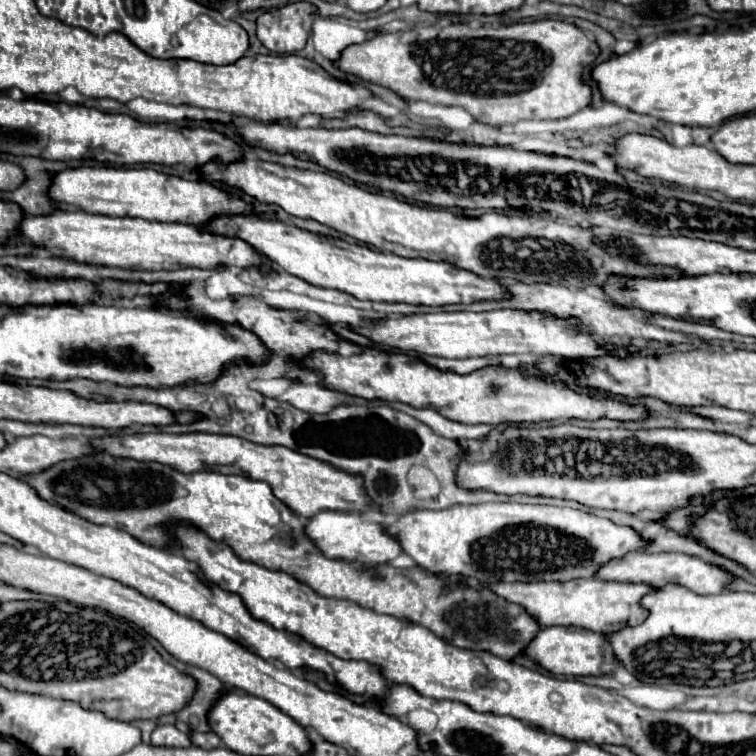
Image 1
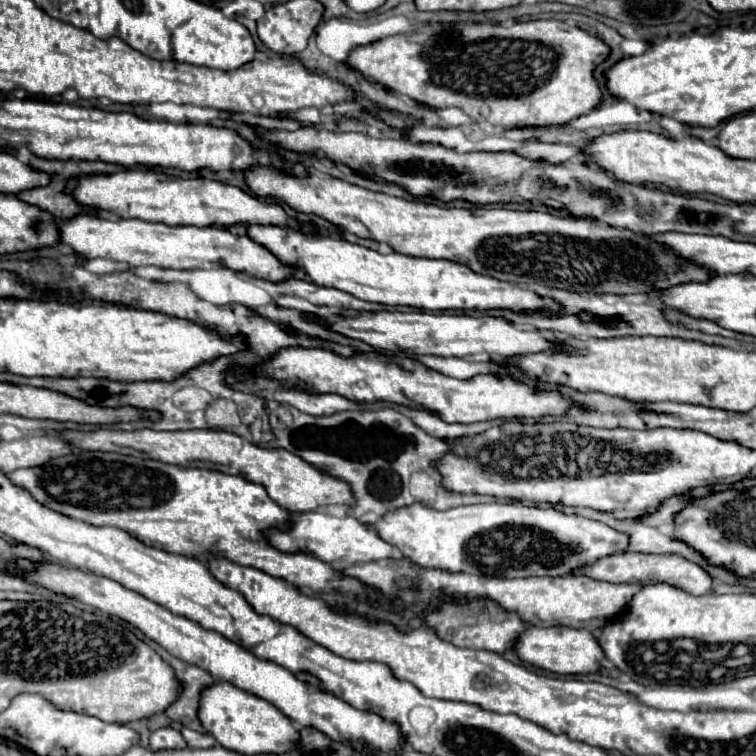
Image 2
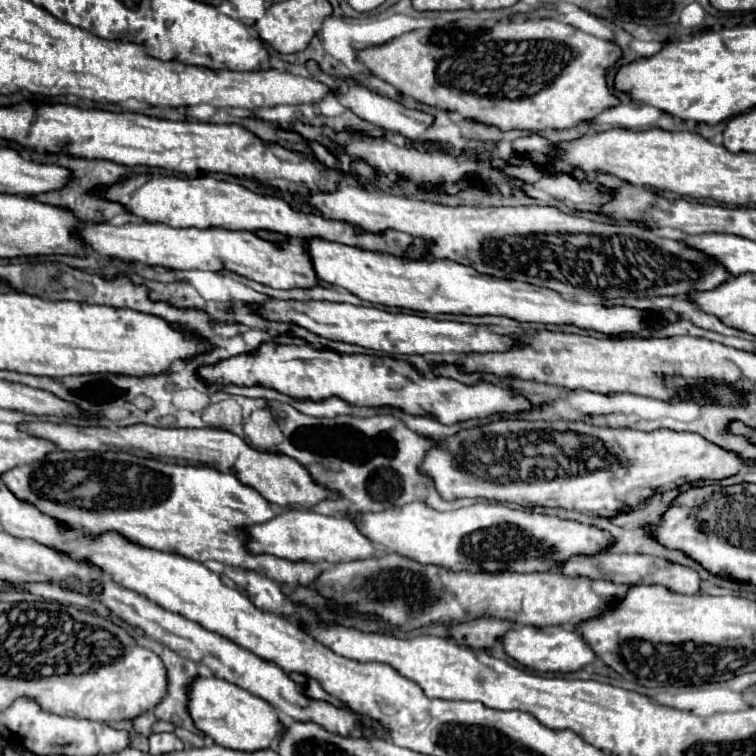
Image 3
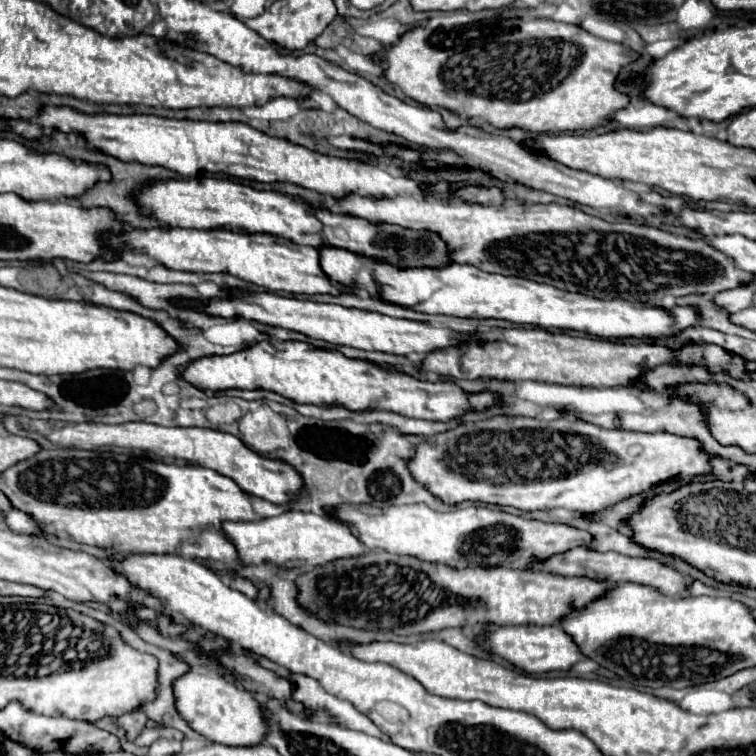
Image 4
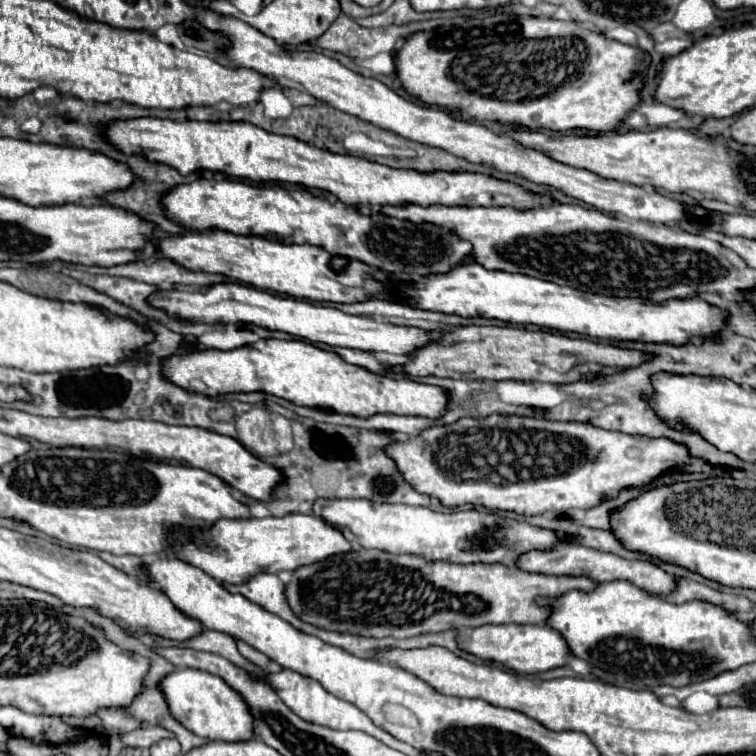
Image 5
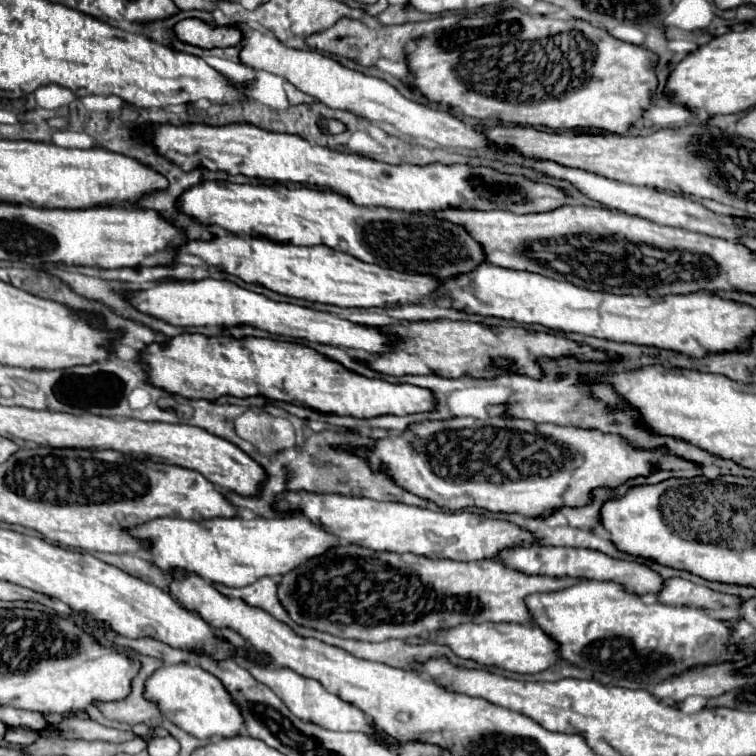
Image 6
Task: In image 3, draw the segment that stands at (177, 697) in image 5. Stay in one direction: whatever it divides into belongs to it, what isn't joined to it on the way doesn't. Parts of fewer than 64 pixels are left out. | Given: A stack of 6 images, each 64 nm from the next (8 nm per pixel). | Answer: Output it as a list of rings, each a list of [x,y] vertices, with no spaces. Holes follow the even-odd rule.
[[[198,676],[194,680],[188,706],[196,728],[210,736],[216,744],[232,750],[256,752],[272,748],[272,744],[282,736],[282,730],[286,730],[278,712],[266,700],[216,676]]]

